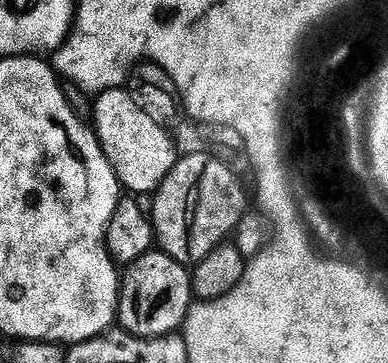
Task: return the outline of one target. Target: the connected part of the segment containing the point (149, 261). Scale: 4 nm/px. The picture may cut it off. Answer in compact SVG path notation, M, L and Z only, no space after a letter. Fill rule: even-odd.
M153 249L143 255L141 259L136 259L130 266L125 268L122 275L122 291L124 294L124 301L120 302L117 306L118 323L121 328L129 335L138 335L141 339L155 339L162 335L171 335L179 332L184 326L184 321L188 317L188 308L192 306L194 302L194 288L192 285L192 277L189 268L185 264L174 261L165 255L163 251L159 249ZM170 287L176 287L178 289L178 311L172 311L172 317L168 317L168 311L162 311L162 321L148 321L148 311L150 307L154 305L156 301L156 293L166 293L166 289Z

